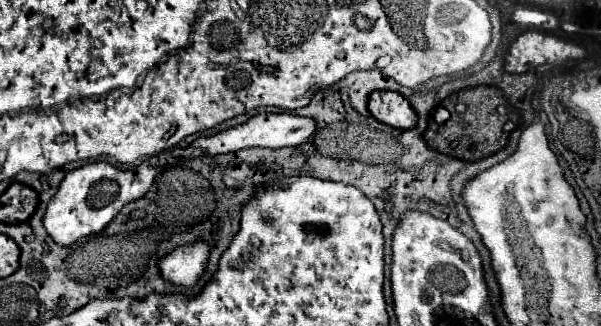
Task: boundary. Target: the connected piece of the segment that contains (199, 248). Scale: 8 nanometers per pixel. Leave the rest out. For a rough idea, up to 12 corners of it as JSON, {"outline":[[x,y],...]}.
{"outline":[[202,240],[176,248],[158,262],[160,276],[194,288],[208,266]]}

